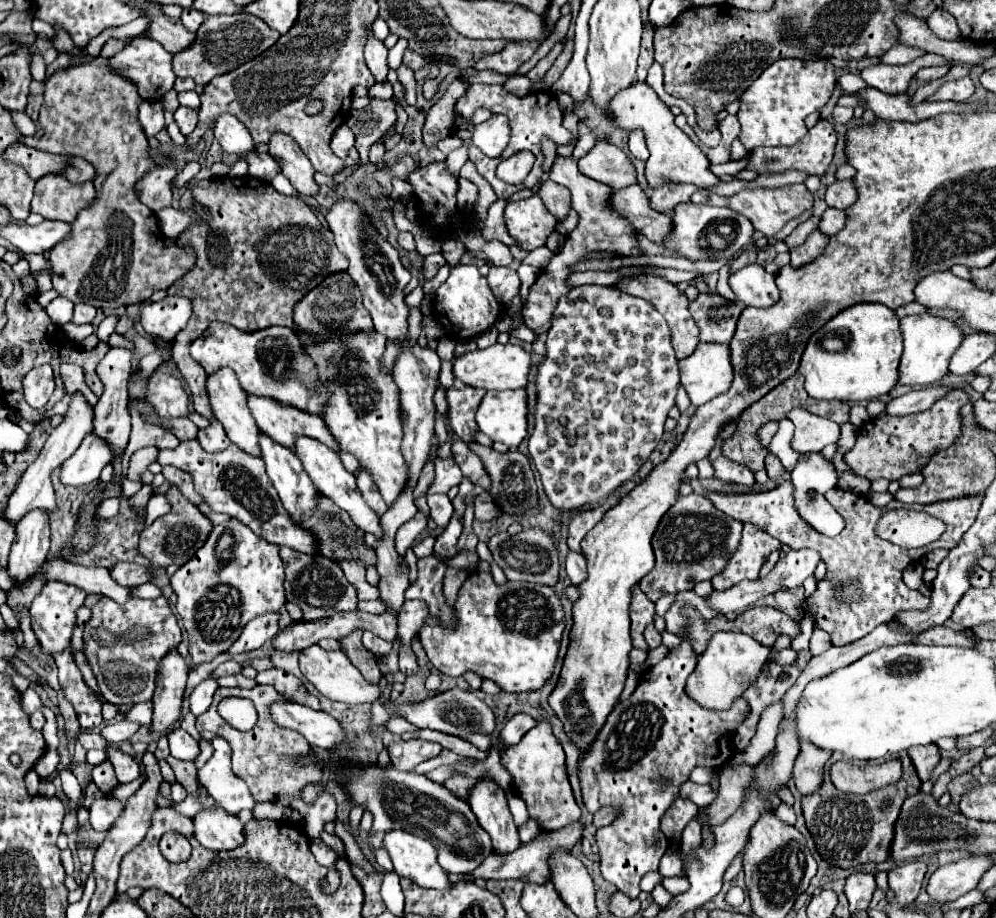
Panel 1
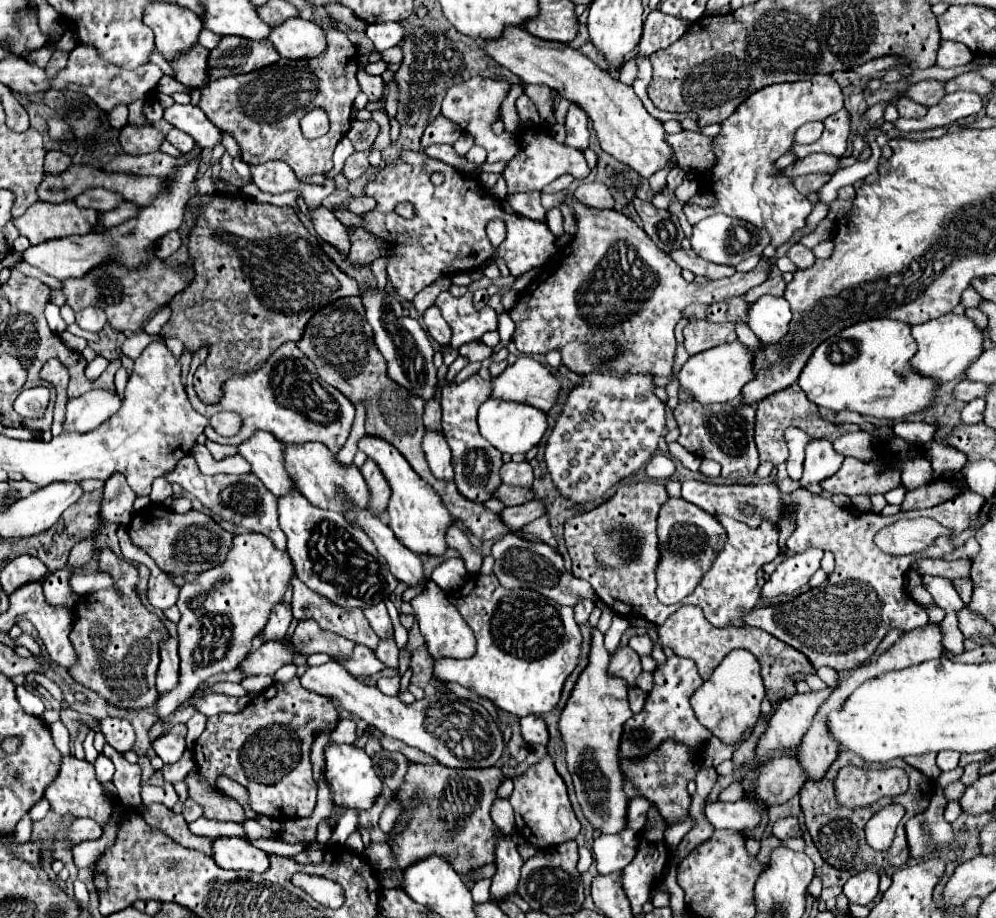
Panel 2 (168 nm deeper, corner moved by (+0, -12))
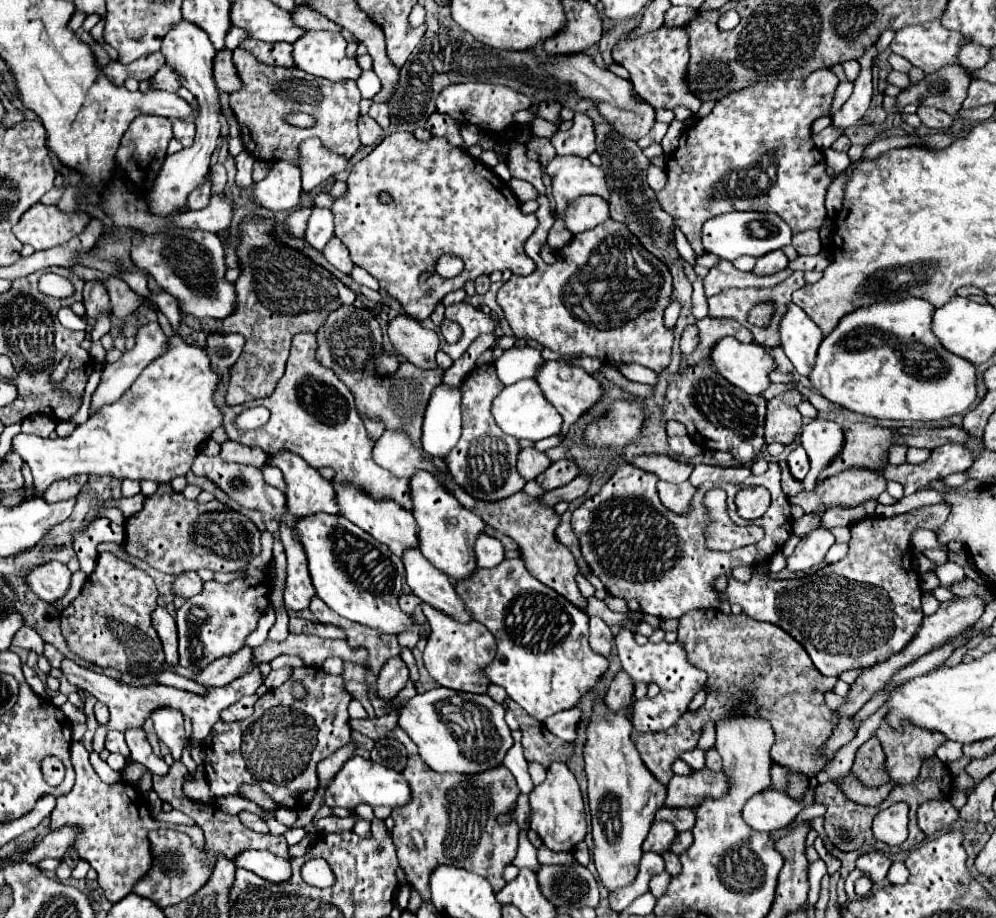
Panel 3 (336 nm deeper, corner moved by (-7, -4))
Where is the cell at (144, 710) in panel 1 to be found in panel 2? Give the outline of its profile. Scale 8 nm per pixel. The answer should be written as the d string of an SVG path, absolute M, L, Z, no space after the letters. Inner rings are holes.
M247 533L235 535L233 549L227 555L227 561L215 569L209 569L197 577L197 581L185 583L179 593L177 607L181 611L181 621L177 623L177 641L179 641L179 685L163 695L157 701L157 717L171 715L195 689L211 675L233 671L243 657L251 651L251 639L267 625L271 607L281 601L287 591L287 585L293 577L293 563L285 551L279 551L265 535Z

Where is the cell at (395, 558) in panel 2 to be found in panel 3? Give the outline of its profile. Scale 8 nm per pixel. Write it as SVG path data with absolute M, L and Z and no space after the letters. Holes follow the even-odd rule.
M416 547L406 549L402 555L402 563L406 567L406 583L416 597L420 597L428 605L448 613L450 617L454 617L462 623L472 619L464 611L464 603L456 595L456 589L454 589L454 583L450 581L450 577L446 577L446 573L436 569L420 553L420 549L416 549Z

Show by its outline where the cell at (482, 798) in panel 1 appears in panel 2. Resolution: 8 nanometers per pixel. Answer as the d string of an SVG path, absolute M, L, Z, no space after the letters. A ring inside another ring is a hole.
M503 833L497 837L495 855L497 855L495 859L497 873L491 885L491 901L505 901L509 895L517 895L523 859L517 853L515 843L509 841Z

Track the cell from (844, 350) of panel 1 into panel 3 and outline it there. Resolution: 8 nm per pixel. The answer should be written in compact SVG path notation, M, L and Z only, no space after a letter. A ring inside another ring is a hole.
M906 297L898 303L870 305L868 309L858 309L842 317L840 325L818 347L816 363L808 375L812 387L826 399L876 419L934 421L964 413L976 399L976 367L936 343L930 331L932 313L934 307L928 301Z

